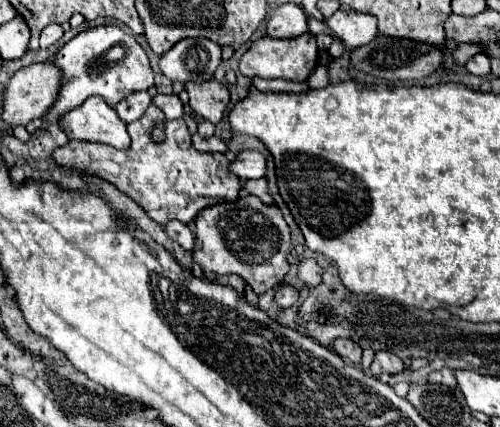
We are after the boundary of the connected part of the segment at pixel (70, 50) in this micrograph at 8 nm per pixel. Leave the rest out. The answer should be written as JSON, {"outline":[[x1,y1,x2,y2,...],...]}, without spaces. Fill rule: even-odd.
{"outline":[[99,26,99,28,89,28,77,34,55,54,55,66,59,66,63,78,61,78,59,98,49,108,49,114,45,118,47,124,59,122,63,114,81,106,89,96,99,94,105,98,109,106,117,106,131,92,147,90,153,86,153,70,149,66,149,58,145,50,139,46,139,42,131,34,125,34,117,26],[113,46,121,46,125,54,115,62,103,62,103,56]]}

